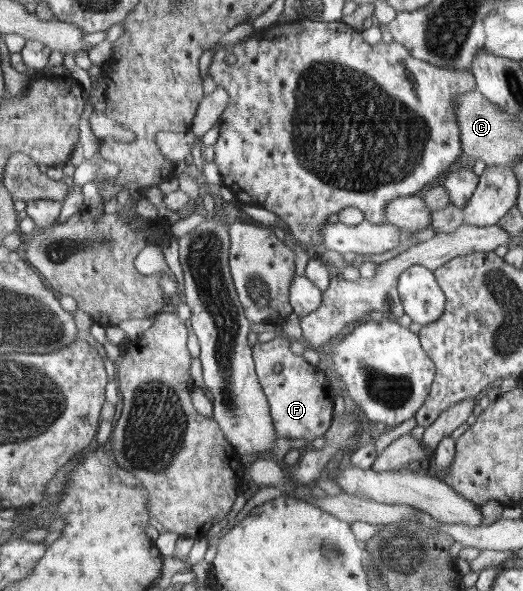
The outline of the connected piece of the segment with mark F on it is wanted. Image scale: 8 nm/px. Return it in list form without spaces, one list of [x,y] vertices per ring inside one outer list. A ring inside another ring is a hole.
[[[279,333],[277,337],[268,342],[259,342],[253,346],[254,361],[256,362],[259,382],[262,384],[263,392],[267,395],[270,403],[271,417],[275,425],[275,431],[279,437],[305,439],[310,443],[310,447],[318,444],[322,436],[333,423],[333,408],[339,405],[337,396],[331,391],[331,385],[325,373],[320,372],[319,367],[311,365],[305,360],[302,354],[295,355],[291,351],[291,342],[293,339]],[[277,365],[282,365],[282,372],[278,375]]]

